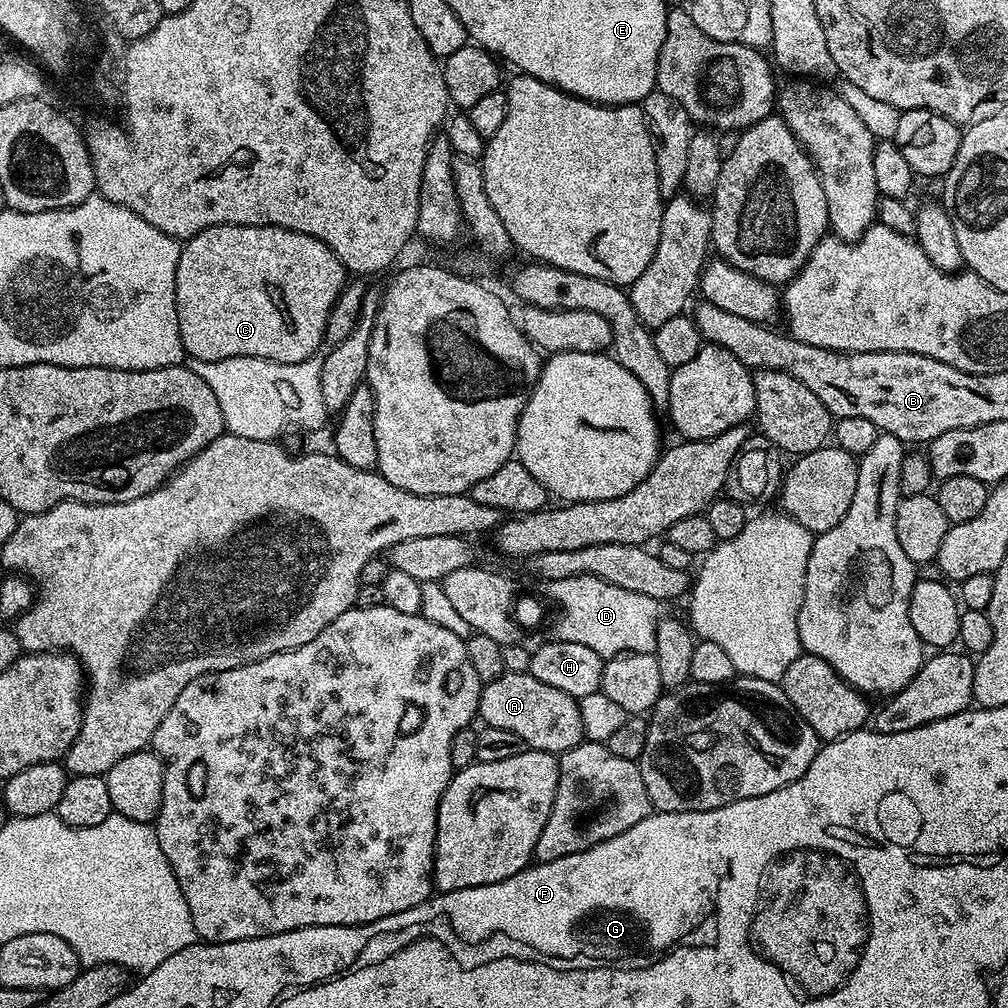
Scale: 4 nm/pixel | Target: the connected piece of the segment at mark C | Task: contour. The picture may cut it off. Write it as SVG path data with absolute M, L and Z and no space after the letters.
M245 224L210 226L183 241L178 258L176 305L178 306L178 330L184 343L184 351L189 357L192 355L194 359L205 360L208 364L214 363L215 360L226 362L230 358L238 358L239 356L253 356L254 358L273 360L283 364L302 362L321 351L324 344L326 320L330 318L330 310L345 283L346 269L344 263L336 257L334 250L330 250L330 246L318 242L318 238L310 238L310 234L302 234L278 226L246 226Z

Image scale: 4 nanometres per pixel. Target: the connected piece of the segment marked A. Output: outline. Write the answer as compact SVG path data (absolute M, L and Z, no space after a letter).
M505 672L494 682L483 685L478 716L489 728L518 734L525 746L538 752L559 754L578 746L585 739L576 697L562 694L562 690L554 690L554 686L546 686L546 682L538 682L538 678L529 676L527 672Z

